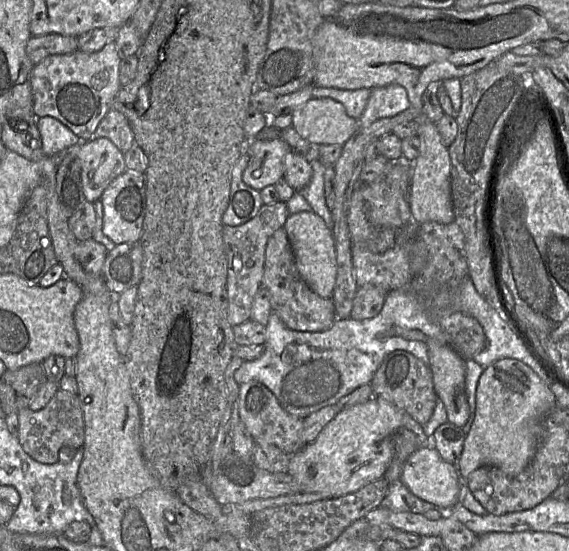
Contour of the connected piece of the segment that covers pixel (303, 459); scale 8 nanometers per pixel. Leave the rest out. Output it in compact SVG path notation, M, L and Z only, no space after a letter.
M373 396L370 400L363 404L358 404L355 406L352 406L346 410L340 411L321 431L319 436L316 438L316 440L310 444L305 445L301 450L296 452L295 454L291 455L290 462L289 462L289 469L288 474L293 477L293 479L297 482L297 484L300 487L300 490L302 493L317 493L320 495L324 495L325 499L332 499L332 498L338 498L345 496L350 493L354 493L364 487L365 485L376 481L380 478L382 478L392 462L394 458L394 444L393 444L393 435L401 429L403 426L403 414L404 411L400 408L396 407L391 402L380 398L378 396Z

